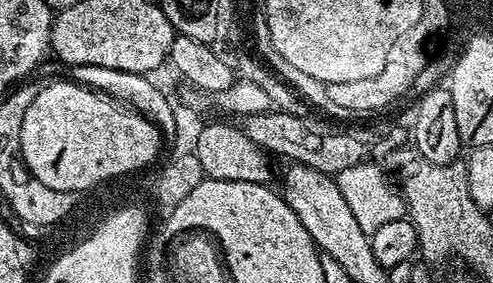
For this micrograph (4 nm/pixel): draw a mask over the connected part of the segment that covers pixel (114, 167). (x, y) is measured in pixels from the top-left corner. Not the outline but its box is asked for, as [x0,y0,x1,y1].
[20,81,160,191]

